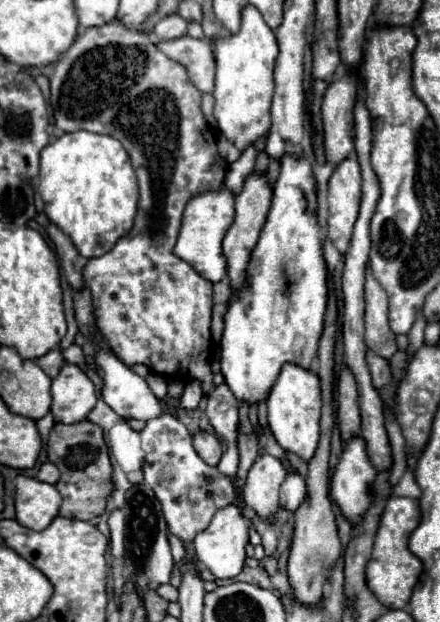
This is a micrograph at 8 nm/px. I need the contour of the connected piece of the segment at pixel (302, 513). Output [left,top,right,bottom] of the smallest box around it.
[287,299,341,605]

